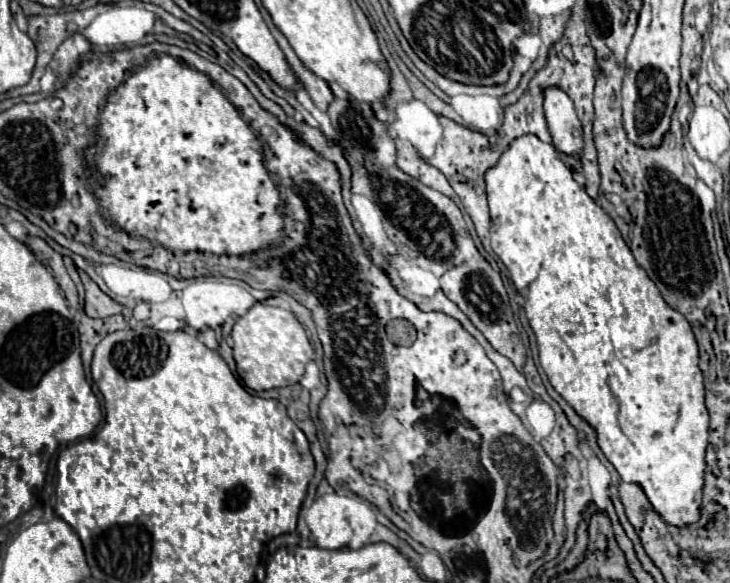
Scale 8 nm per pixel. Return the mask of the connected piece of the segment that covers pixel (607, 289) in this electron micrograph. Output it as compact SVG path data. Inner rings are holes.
M522 135L510 143L510 147L500 155L498 163L486 171L486 195L488 195L488 207L490 207L490 243L492 251L500 257L500 261L508 267L510 279L518 293L526 299L524 311L530 321L530 327L536 335L538 353L540 353L540 365L546 371L550 383L554 389L576 409L580 417L584 417L598 433L598 445L608 457L608 461L616 467L620 477L628 483L638 483L644 493L648 495L652 507L660 513L660 517L676 527L692 525L700 517L700 501L702 501L702 487L704 487L704 451L708 445L708 411L704 405L704 381L702 371L698 367L698 345L694 339L694 333L686 321L686 317L672 307L666 305L660 291L656 289L654 281L636 265L632 251L624 243L618 227L610 219L610 215L596 205L596 201L580 187L572 171L564 165L554 145L540 141L536 135Z

